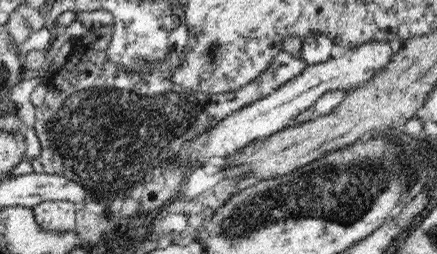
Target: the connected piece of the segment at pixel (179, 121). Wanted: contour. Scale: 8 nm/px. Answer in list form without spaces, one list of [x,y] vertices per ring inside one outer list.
[[[113,26],[95,27],[74,42],[73,56],[68,60],[67,66],[49,81],[45,100],[41,106],[36,107],[34,131],[41,146],[40,155],[38,158],[23,155],[21,159],[31,163],[33,173],[61,175],[91,191],[96,195],[91,207],[97,202],[94,208],[104,221],[111,215],[110,202],[121,195],[129,194],[129,191],[154,176],[166,163],[174,161],[183,144],[199,137],[228,115],[273,93],[289,79],[299,75],[306,66],[303,58],[295,58],[282,48],[279,53],[275,53],[267,69],[251,83],[227,93],[205,94],[177,85],[171,78],[172,71],[168,62],[162,62],[159,67],[151,68],[148,72],[132,74],[129,70],[113,64],[106,55],[113,30]]]

